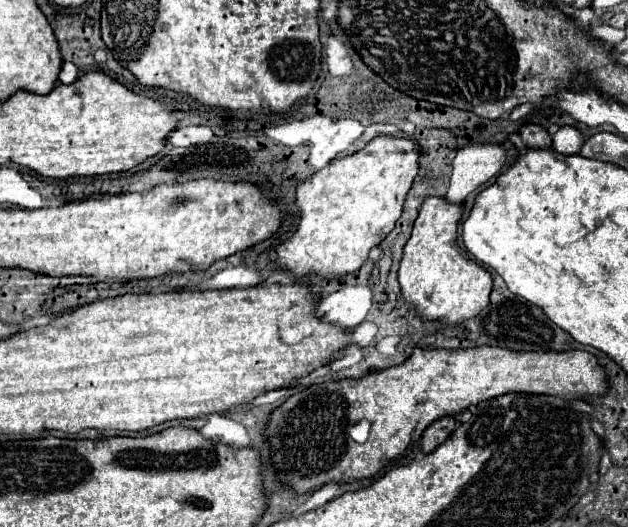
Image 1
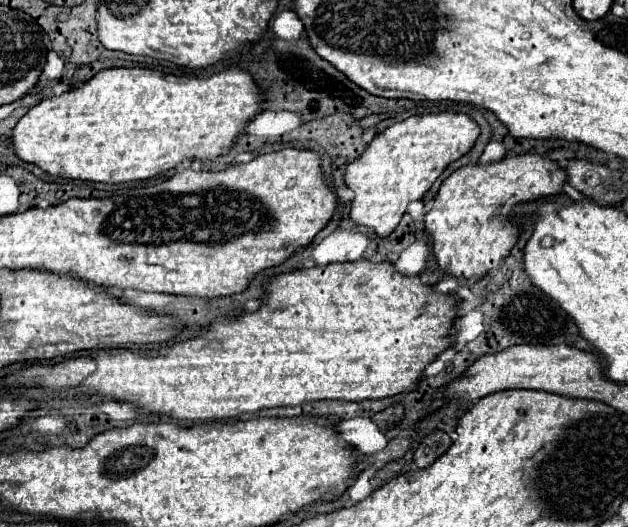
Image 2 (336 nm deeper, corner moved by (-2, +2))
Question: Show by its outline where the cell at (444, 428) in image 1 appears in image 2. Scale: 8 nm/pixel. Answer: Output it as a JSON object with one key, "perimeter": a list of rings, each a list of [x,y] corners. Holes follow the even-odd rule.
{"perimeter":[[[438,430],[434,434],[430,434],[428,438],[422,440],[422,444],[418,446],[418,450],[414,452],[414,462],[418,468],[428,468],[432,462],[436,462],[448,448],[450,448],[452,440],[446,432]]]}

